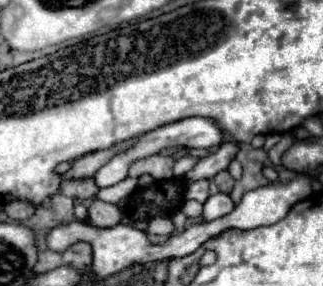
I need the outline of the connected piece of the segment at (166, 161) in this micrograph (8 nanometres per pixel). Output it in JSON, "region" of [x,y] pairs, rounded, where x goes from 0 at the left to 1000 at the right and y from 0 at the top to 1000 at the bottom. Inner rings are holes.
{"region":[[[486,535],[486,542],[467,542],[467,549],[449,549],[449,556],[406,570],[399,619],[437,619],[455,605],[486,633],[492,626],[529,626],[536,619],[536,570],[542,570],[536,549]]]}

